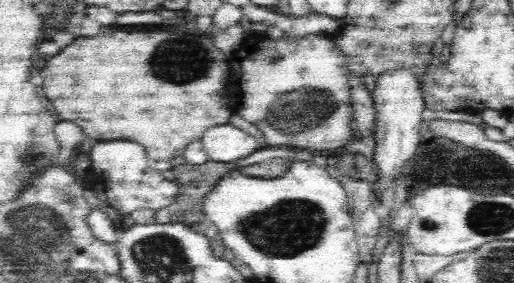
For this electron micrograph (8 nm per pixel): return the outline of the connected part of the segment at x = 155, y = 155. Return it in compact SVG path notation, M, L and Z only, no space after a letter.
M113 30L113 32L107 32L107 34L99 34L99 36L93 36L93 38L77 38L73 44L69 44L67 48L63 48L59 54L55 54L43 68L43 78L45 78L45 96L51 100L55 112L57 112L57 118L59 120L65 120L65 122L73 122L77 126L83 128L83 132L91 138L97 138L99 142L107 142L107 140L131 140L131 142L137 142L137 144L143 144L143 148L147 150L147 158L150 161L161 162L161 160L171 160L175 156L181 156L184 154L183 148L189 144L189 142L195 142L195 140L201 140L203 132L206 132L209 128L216 125L228 124L230 110L228 110L231 103L231 95L228 93L226 83L232 81L232 74L229 72L230 64L226 59L222 51L217 49L213 45L214 41L211 40L208 33L201 33L196 30L192 30L188 34L169 31L163 32L123 32L123 30Z

